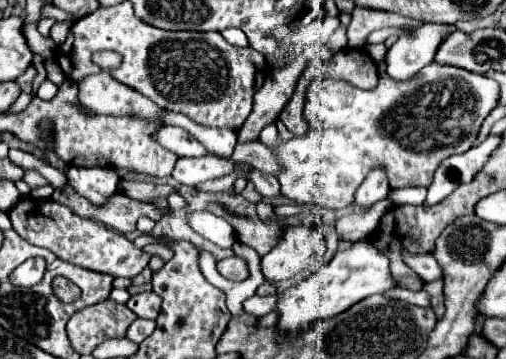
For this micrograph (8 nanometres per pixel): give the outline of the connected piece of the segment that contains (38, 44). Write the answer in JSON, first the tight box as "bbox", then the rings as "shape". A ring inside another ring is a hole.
{"bbox":[23,22,56,60],"shape":[[[26,22],[23,31],[28,46],[34,54],[39,54],[46,60],[54,56],[56,51],[54,41],[42,36],[37,29],[37,24]]]}

